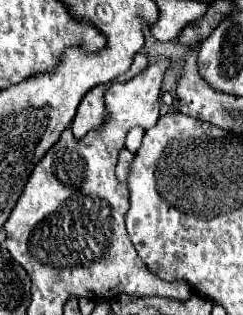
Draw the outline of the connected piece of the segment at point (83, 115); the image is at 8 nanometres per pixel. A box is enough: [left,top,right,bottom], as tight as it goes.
[71,83,111,139]

